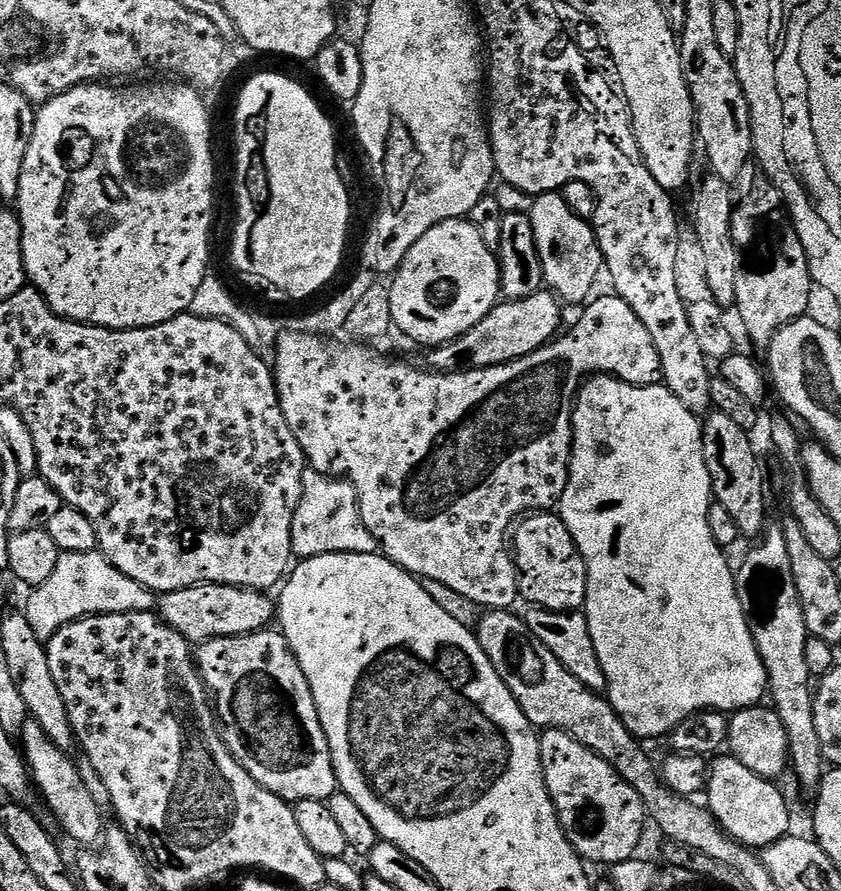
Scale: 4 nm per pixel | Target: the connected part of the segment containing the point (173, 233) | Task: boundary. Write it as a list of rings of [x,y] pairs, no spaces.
[[[108,82],[80,84],[39,105],[34,138],[30,138],[30,150],[26,150],[26,162],[22,162],[22,178],[14,208],[22,222],[22,254],[28,280],[44,295],[54,314],[62,318],[99,328],[158,326],[162,322],[170,322],[170,318],[185,315],[194,302],[198,286],[209,275],[208,231],[212,228],[212,187],[216,184],[212,120],[200,97],[203,95],[197,89],[183,82],[168,83],[172,84],[136,84],[121,92],[115,92]]]

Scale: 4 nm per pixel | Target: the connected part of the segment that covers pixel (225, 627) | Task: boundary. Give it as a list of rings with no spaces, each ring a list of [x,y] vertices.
[[[195,584],[186,586],[182,590],[165,592],[158,600],[158,615],[166,621],[178,634],[182,634],[193,645],[199,646],[205,640],[213,640],[215,636],[245,636],[250,632],[262,632],[269,627],[268,624],[277,619],[278,604],[272,600],[267,591],[259,588],[239,588],[229,584]]]

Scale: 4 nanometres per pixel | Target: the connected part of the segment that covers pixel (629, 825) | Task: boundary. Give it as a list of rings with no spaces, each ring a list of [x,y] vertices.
[[[545,728],[539,733],[539,737],[544,781],[556,807],[556,817],[581,860],[593,860],[596,864],[611,866],[633,859],[637,855],[636,847],[644,836],[644,824],[646,825],[644,803],[638,790],[627,784],[598,753],[591,752],[586,746],[582,746],[582,742],[575,740],[571,732],[563,732],[560,728]]]

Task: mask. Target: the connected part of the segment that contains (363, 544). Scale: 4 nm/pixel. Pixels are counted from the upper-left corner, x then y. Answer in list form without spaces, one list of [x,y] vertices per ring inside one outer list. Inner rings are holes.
[[[311,470],[304,473],[302,498],[292,523],[292,555],[296,558],[321,556],[326,552],[376,552],[374,534],[362,522],[356,487],[350,481],[335,476],[323,476]]]

